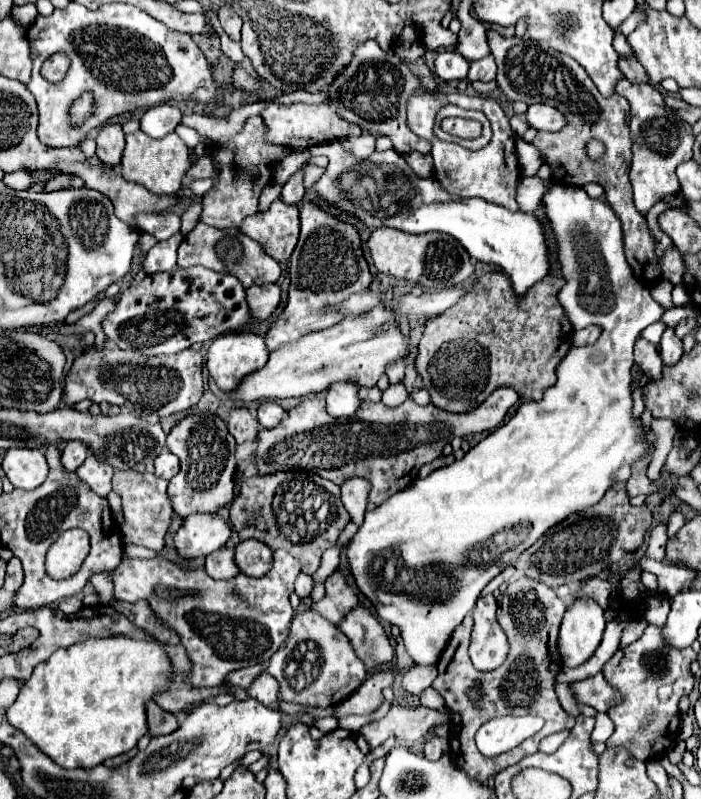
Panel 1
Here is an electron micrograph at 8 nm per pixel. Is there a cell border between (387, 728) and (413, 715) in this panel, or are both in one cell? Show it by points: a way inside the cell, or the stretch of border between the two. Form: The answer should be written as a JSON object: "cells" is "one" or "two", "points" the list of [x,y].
{"cells":"one","points":[[400,723]]}

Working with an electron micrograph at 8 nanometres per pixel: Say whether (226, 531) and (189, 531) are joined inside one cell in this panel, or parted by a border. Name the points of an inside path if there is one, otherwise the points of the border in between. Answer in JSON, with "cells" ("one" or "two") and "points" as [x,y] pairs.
{"cells":"one","points":[[191,530]]}

